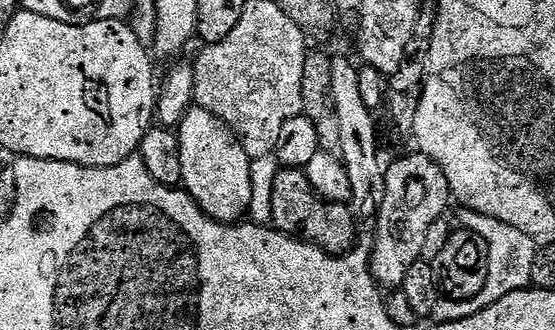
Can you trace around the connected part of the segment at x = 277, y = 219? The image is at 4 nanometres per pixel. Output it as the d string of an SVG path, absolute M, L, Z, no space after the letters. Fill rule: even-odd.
M282 168L275 171L272 186L272 224L285 236L315 244L329 256L344 256L355 247L358 228L354 225L351 209L344 204L328 202L314 189L312 182L300 168Z

